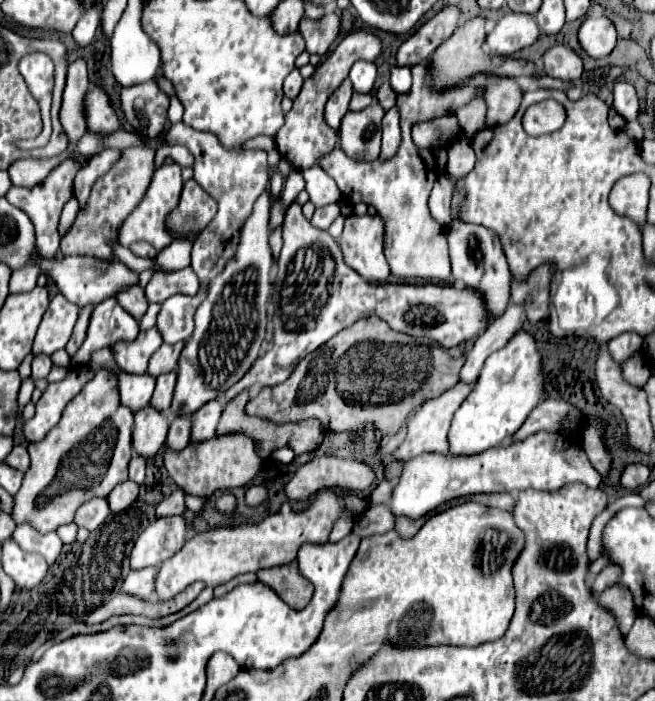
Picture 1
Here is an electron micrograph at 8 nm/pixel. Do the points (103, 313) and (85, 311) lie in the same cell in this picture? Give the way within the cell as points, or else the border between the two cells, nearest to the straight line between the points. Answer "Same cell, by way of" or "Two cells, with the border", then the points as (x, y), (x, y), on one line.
Two cells, with the border (71, 357), (76, 355), (82, 342), (84, 342), (95, 305)

